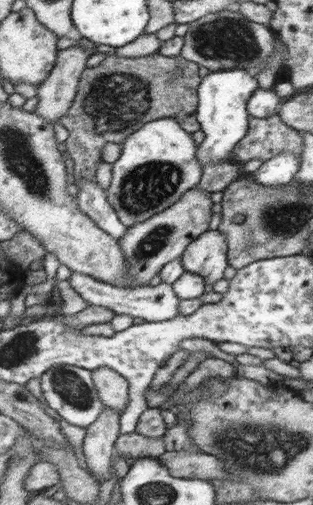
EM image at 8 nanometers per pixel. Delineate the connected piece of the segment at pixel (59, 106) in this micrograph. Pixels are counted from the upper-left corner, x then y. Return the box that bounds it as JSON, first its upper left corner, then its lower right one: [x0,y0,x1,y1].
[35,44,93,123]

